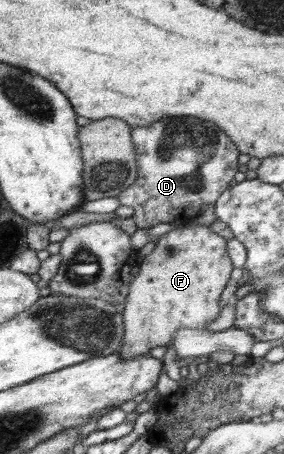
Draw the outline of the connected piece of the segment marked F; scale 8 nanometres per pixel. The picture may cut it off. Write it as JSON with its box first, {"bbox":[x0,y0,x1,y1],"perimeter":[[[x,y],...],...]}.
{"bbox":[119,223,235,361],"perimeter":[[[184,223],[183,229],[171,230],[157,238],[155,248],[139,265],[138,275],[131,282],[121,312],[125,321],[125,342],[119,353],[123,361],[149,355],[149,351],[156,347],[169,347],[175,331],[206,329],[207,324],[223,315],[223,291],[227,291],[227,287],[231,287],[231,279],[235,279],[235,264],[229,254],[230,241],[209,226],[190,226],[189,223]]]}

